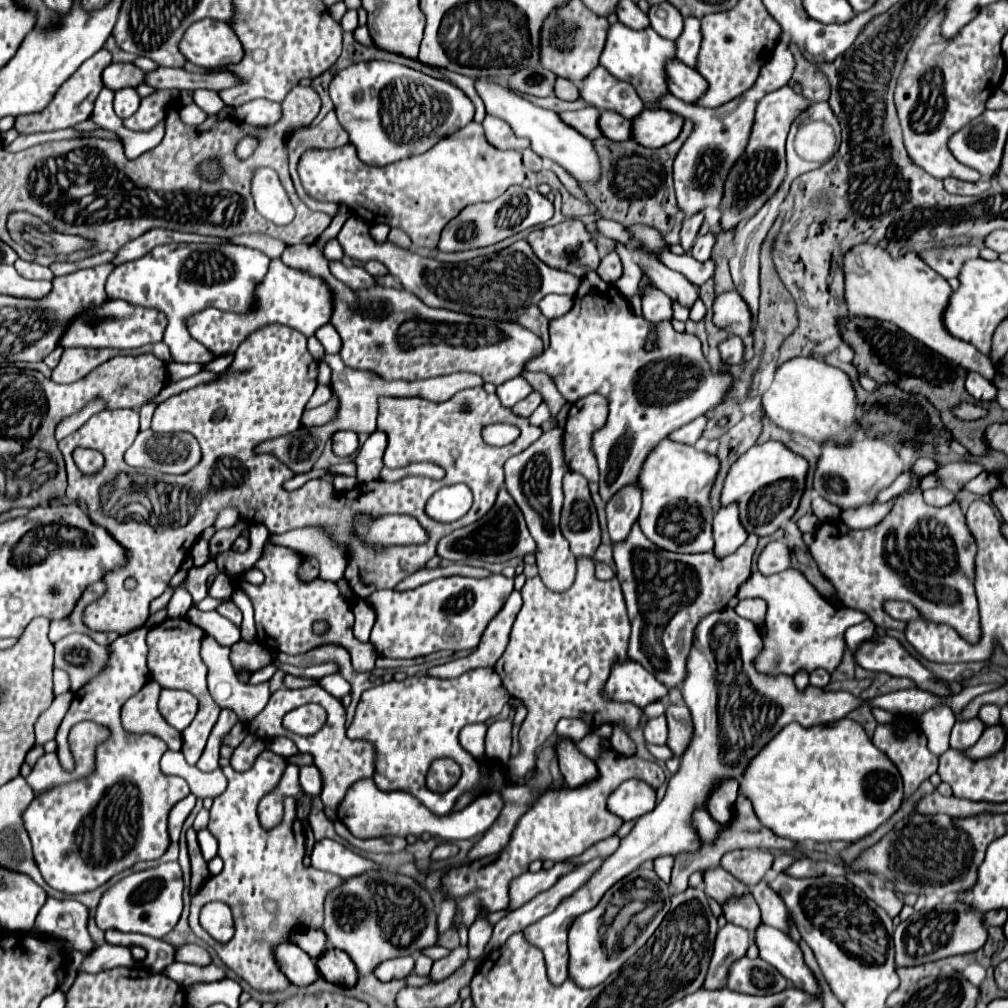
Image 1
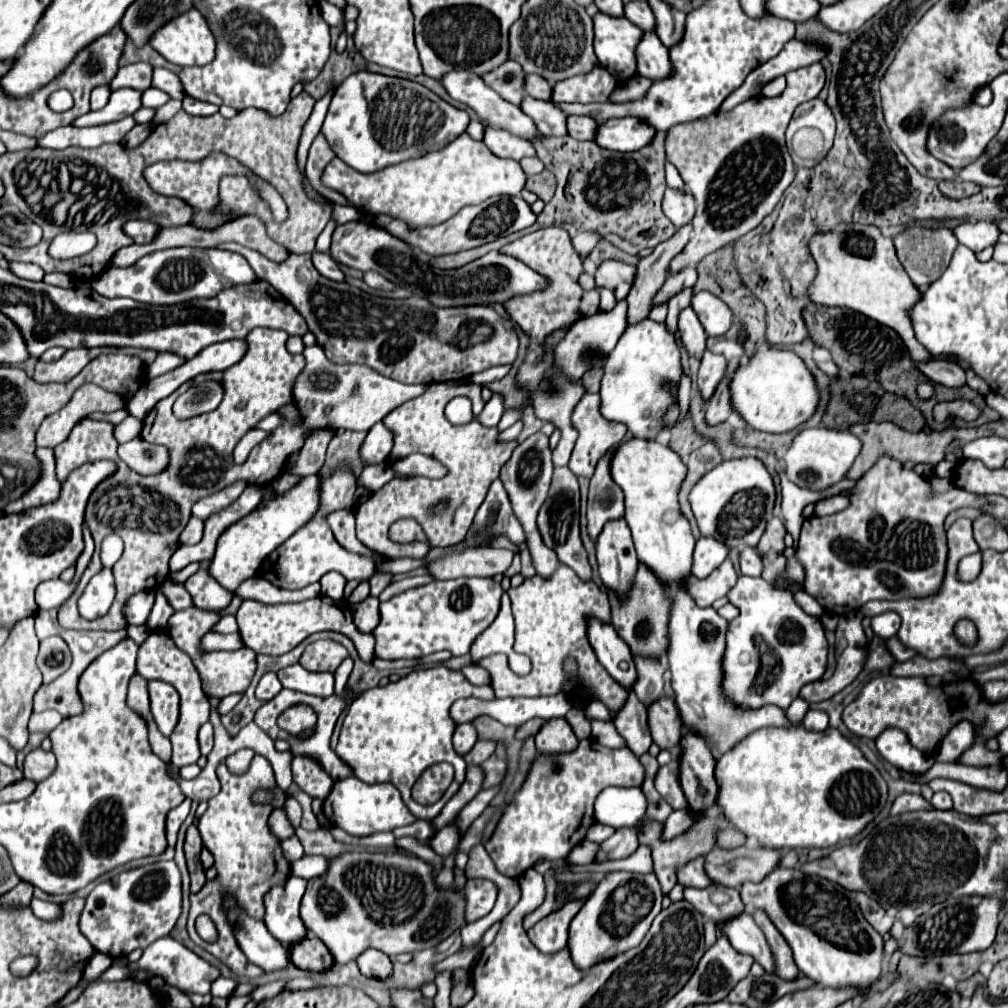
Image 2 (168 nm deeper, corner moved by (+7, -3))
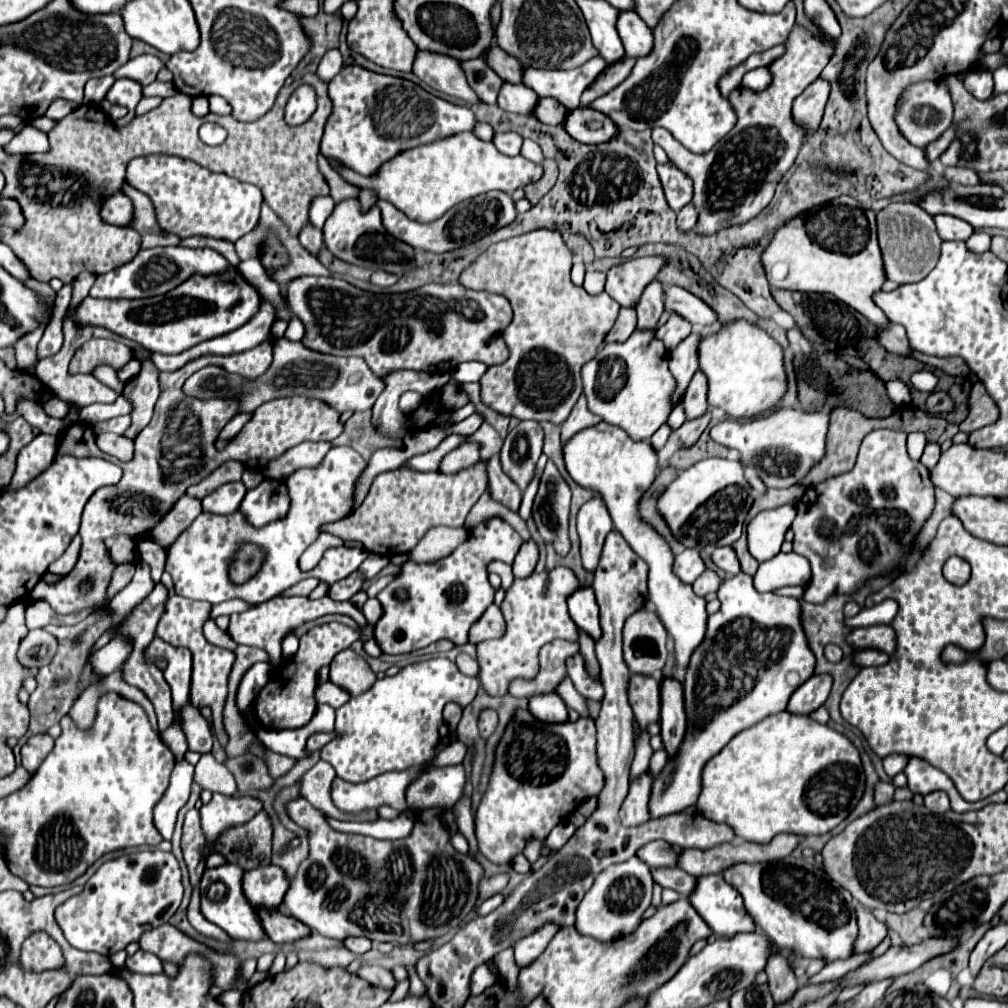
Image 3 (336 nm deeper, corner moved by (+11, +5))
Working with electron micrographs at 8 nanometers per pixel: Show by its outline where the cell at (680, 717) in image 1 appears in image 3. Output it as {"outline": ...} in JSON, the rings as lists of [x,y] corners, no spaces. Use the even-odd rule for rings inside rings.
{"outline":[[[632,673],[628,683],[628,701],[636,721],[646,729],[648,723],[660,719],[660,681],[656,677]]]}

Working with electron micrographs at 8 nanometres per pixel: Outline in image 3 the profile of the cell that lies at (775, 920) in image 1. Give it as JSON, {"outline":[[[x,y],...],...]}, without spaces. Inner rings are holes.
{"outline":[[[774,953],[766,965],[766,975],[768,975],[768,983],[770,983],[770,993],[776,1005],[790,1001],[790,997],[794,997],[794,993],[798,991],[798,981],[794,977],[794,971],[788,967],[788,961]]]}

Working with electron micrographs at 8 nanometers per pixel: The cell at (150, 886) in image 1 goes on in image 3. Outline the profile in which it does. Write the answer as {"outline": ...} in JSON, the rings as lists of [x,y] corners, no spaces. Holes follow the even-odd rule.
{"outline":[[[140,851],[102,863],[84,891],[58,905],[54,917],[72,947],[114,955],[128,943],[138,941],[144,931],[168,923],[180,901],[182,883],[176,857],[164,851]]]}

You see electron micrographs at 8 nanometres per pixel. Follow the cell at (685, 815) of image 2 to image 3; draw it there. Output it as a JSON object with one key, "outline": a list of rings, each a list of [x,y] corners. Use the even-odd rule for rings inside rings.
{"outline":[[[638,857],[610,865],[594,879],[592,889],[582,899],[582,905],[578,905],[576,929],[582,935],[590,935],[598,941],[612,941],[616,937],[632,933],[640,925],[642,913],[650,907],[652,885],[654,881],[650,877],[650,867]]]}

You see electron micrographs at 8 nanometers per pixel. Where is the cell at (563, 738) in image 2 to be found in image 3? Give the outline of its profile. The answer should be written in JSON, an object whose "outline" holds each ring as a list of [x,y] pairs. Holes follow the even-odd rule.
{"outline":[[[546,693],[546,695],[534,695],[530,697],[530,703],[528,703],[532,715],[540,721],[546,721],[546,723],[562,723],[568,719],[568,711],[566,711],[566,705],[564,701],[560,699],[558,693]]]}

